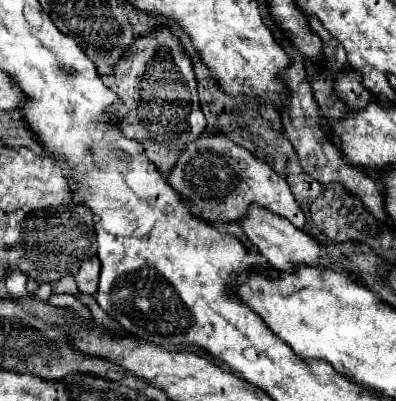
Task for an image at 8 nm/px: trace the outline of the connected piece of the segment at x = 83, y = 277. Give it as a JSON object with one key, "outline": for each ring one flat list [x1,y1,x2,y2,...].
{"outline":[[92,257,90,261,84,261,80,271,74,275,78,291,86,295,94,295,98,289,98,277,100,277,100,261,98,257]]}

